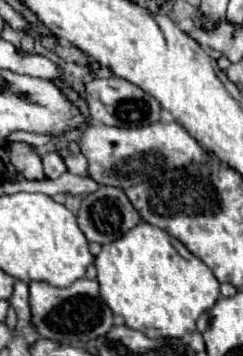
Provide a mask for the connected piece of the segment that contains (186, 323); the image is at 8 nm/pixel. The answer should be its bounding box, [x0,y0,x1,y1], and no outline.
[94,222,220,338]

